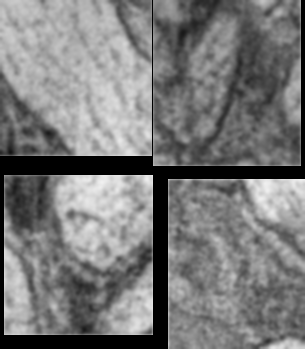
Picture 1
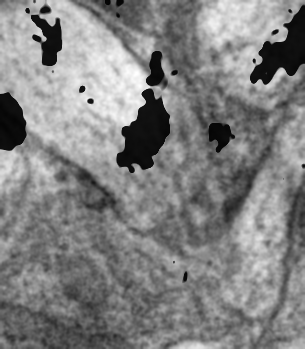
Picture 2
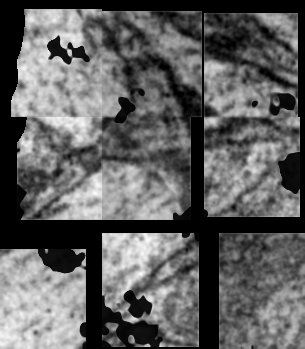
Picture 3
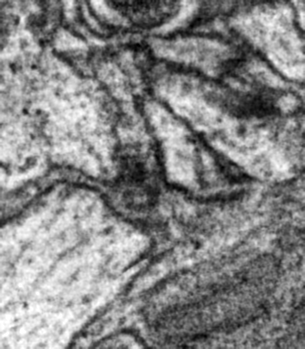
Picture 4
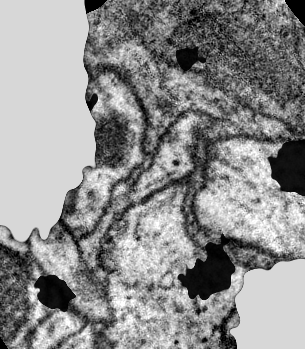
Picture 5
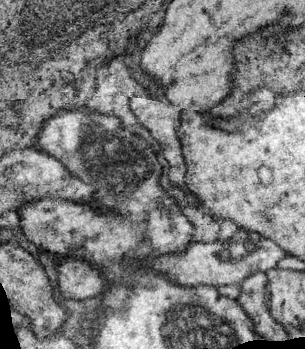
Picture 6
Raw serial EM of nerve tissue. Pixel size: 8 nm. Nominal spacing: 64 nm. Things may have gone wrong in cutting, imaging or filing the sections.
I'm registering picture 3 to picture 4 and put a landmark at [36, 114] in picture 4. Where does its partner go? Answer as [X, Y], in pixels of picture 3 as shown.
[80, 112]

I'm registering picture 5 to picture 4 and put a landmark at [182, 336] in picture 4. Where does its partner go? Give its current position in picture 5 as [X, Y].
[278, 62]

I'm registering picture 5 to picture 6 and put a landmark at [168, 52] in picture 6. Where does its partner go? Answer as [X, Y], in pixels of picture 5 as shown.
[252, 164]

